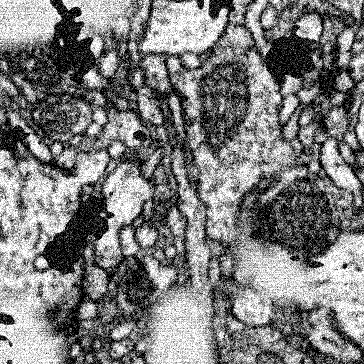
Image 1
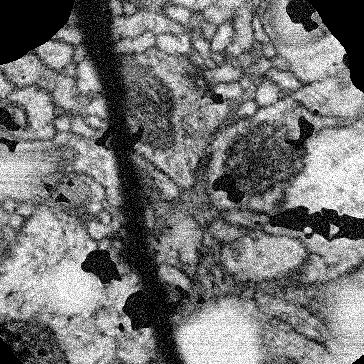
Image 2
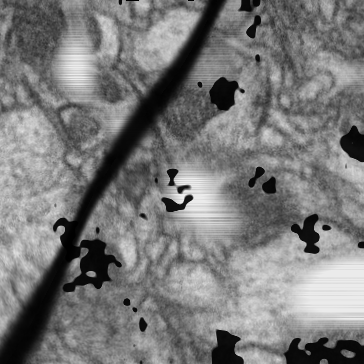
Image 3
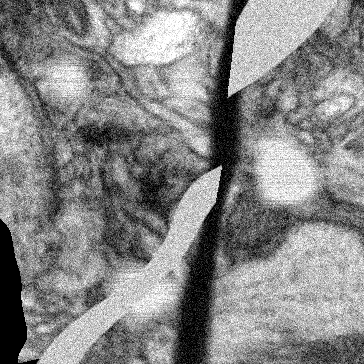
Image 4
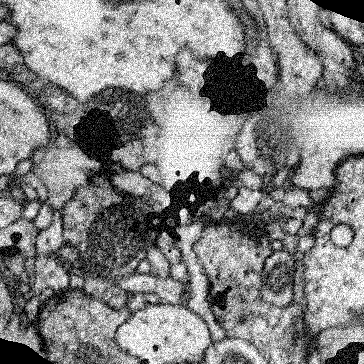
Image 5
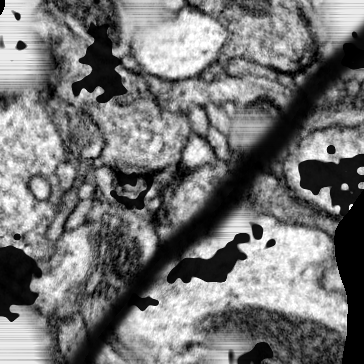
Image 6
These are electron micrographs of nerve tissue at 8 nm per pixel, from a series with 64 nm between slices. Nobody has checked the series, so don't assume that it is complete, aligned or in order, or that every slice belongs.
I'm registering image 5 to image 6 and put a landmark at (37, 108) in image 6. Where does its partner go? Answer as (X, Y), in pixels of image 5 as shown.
(319, 303)

